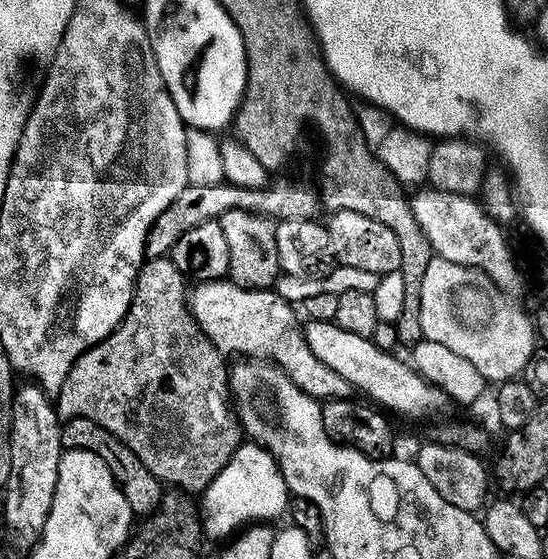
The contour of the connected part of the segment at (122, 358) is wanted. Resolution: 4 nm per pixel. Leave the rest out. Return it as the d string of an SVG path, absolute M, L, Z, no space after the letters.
M171 257L148 259L140 267L136 278L136 292L132 294L132 304L124 314L120 326L111 331L100 343L86 349L82 353L82 357L78 357L74 361L70 373L66 373L66 381L62 381L62 389L54 396L56 413L64 421L74 417L86 417L90 421L102 425L110 433L114 433L114 437L118 437L118 441L126 444L138 457L138 461L142 461L142 465L146 465L146 469L150 469L150 473L154 473L154 477L160 479L161 484L185 493L201 493L207 489L214 477L221 473L223 467L230 461L231 455L235 453L242 442L240 420L237 419L233 404L230 402L229 370L230 367L225 356L221 355L220 350L202 333L202 329L196 324L196 318L191 313L189 280L180 272L178 265L174 265Z

